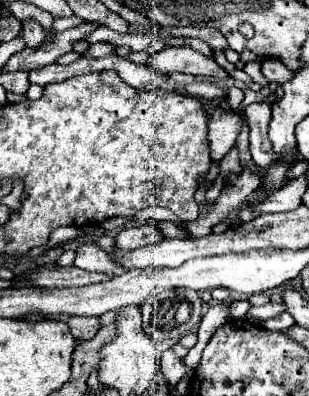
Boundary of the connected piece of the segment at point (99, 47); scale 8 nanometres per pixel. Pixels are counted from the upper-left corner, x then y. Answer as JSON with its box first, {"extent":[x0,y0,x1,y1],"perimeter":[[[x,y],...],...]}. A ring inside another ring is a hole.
{"extent":[81,42,115,58],"perimeter":[[[95,42],[95,44],[89,44],[89,48],[81,56],[103,58],[103,56],[111,56],[111,54],[115,54],[115,46],[113,44],[109,44],[109,42]]]}

